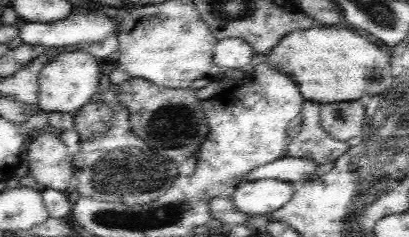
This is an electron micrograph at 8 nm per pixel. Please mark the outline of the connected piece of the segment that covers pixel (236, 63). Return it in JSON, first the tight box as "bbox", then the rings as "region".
{"bbox":[214,38,255,71],"region":[[[241,38],[219,40],[214,48],[214,61],[222,71],[228,68],[248,70],[255,60],[254,49]]]}

